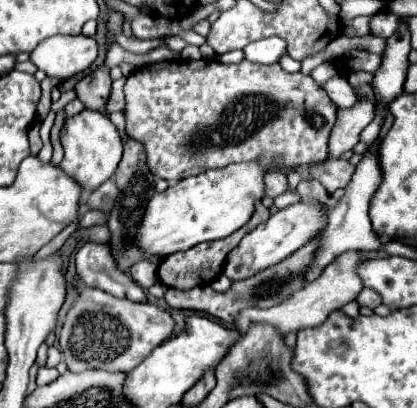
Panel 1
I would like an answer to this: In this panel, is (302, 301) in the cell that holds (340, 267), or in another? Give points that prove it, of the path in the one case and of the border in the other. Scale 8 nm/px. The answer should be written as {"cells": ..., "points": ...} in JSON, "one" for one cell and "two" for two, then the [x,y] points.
{"cells":"one","points":[[324,288]]}

